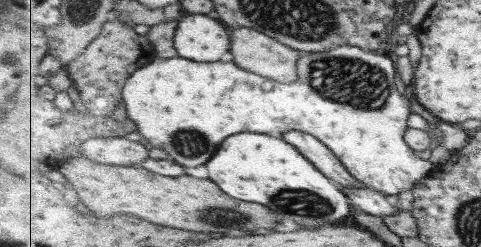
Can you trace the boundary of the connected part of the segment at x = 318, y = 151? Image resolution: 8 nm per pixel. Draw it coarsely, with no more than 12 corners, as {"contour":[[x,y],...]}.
{"contour":[[310,133],[284,135],[322,173],[338,185],[360,182],[322,140]]}

